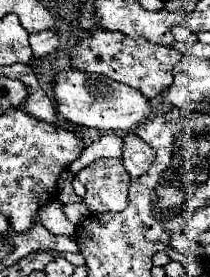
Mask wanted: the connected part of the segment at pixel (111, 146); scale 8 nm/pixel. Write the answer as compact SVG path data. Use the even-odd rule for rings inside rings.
M108 134L108 136L100 136L96 142L92 142L90 146L86 146L86 150L82 152L82 156L72 162L72 166L68 166L68 170L76 176L82 168L86 168L88 164L92 164L96 158L120 158L122 156L122 138Z

